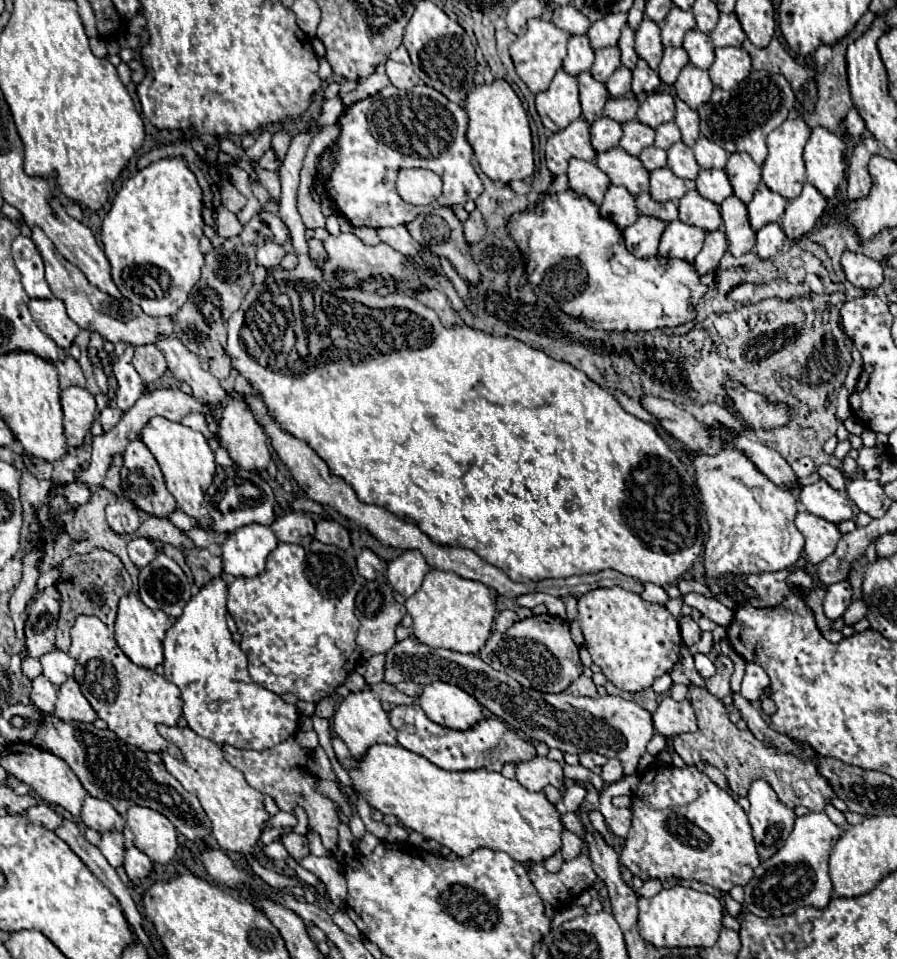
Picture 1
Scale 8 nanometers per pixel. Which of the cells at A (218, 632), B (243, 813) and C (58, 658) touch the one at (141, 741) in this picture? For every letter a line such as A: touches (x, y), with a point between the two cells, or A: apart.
A: touches (179, 692)
B: touches (170, 741)
C: touches (75, 663)

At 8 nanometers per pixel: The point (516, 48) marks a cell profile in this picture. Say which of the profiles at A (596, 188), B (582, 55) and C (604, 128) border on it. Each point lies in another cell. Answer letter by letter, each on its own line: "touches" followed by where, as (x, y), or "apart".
A: apart
B: touches (566, 51)
C: apart

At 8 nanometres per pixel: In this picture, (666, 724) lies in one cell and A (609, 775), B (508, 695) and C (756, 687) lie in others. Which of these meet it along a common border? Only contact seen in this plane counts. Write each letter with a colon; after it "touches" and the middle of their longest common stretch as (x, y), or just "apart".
A: apart
B: touches (653, 723)
C: apart

